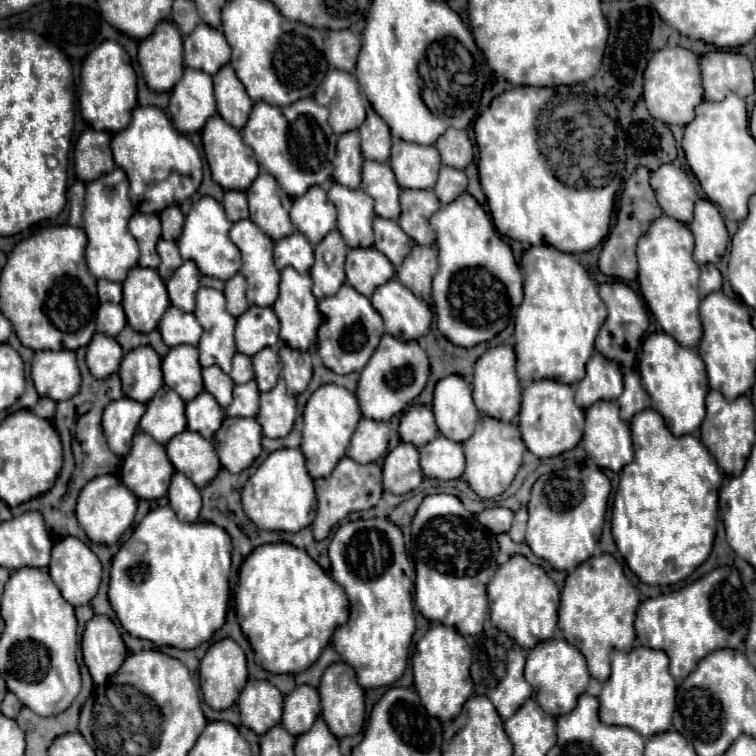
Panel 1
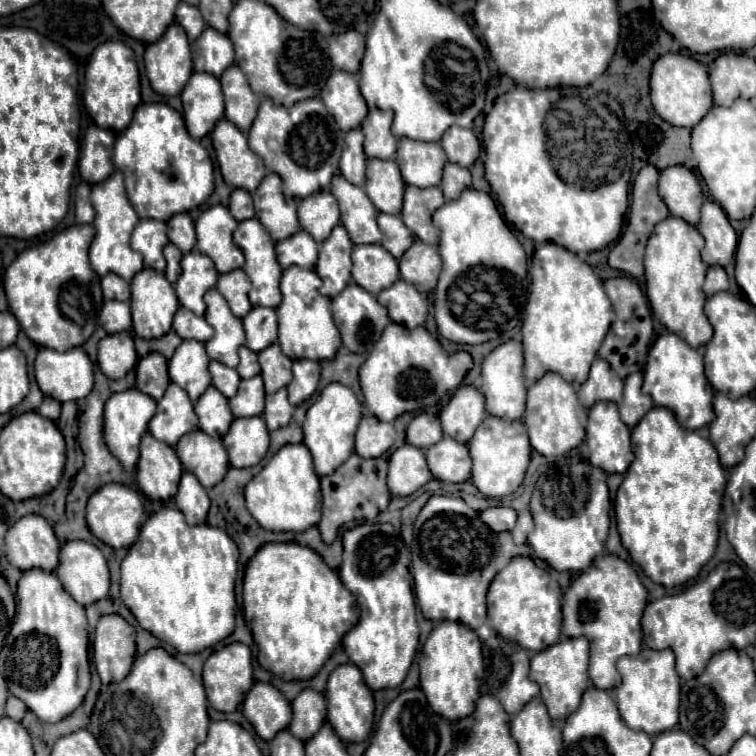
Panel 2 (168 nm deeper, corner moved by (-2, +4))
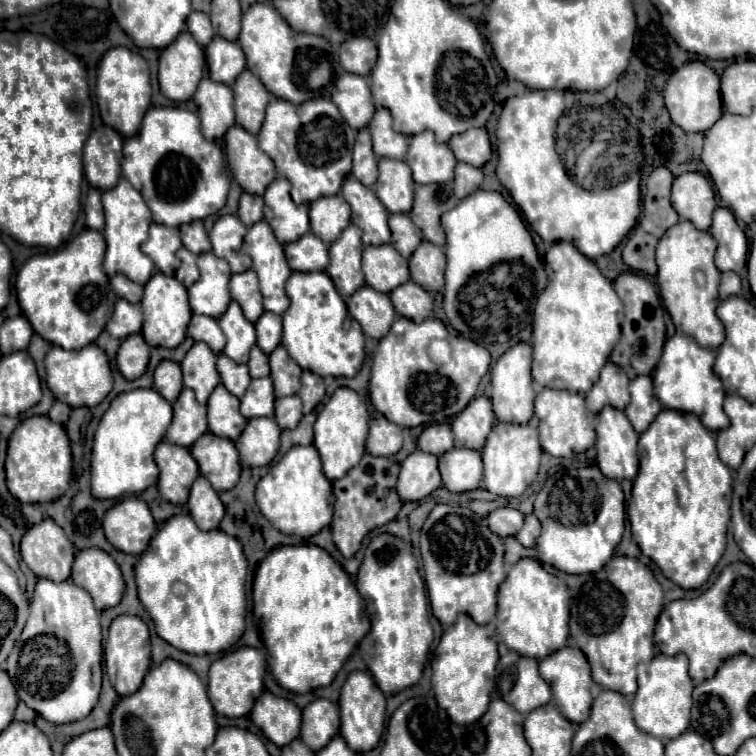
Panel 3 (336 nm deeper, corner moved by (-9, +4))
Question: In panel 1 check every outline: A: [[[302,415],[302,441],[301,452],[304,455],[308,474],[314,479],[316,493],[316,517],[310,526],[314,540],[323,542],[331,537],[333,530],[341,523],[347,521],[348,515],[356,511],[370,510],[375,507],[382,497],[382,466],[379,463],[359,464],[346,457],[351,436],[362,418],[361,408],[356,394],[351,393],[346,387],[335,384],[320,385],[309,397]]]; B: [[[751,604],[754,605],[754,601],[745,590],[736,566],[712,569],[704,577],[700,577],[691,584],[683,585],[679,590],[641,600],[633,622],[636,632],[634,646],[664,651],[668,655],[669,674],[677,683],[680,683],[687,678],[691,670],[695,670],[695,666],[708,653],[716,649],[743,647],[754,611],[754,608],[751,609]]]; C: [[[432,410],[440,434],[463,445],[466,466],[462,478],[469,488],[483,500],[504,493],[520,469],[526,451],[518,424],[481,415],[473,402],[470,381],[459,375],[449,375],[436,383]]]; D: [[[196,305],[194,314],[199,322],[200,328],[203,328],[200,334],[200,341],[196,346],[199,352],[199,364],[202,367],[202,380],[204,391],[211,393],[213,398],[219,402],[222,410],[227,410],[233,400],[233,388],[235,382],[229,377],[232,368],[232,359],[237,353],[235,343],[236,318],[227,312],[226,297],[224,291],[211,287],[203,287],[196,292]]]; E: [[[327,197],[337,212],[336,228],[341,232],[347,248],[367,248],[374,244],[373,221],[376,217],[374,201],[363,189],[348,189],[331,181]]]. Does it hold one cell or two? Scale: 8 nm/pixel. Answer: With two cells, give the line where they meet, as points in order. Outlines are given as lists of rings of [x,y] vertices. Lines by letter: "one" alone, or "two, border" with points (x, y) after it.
A: two, border (345, 456), (336, 463), (326, 476), (321, 476), (314, 480)
B: one
C: two, border (481, 415), (475, 421), (471, 435), (462, 443)
D: two, border (202, 368), (216, 364), (228, 374)
E: one

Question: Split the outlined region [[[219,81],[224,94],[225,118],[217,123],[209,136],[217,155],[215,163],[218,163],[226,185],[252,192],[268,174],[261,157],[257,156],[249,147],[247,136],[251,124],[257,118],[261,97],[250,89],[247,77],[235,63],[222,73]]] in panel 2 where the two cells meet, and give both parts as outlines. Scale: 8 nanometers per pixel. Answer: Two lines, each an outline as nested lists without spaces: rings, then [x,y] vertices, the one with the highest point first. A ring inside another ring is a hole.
[[[235,63],[222,73],[219,81],[224,94],[225,118],[247,135],[257,118],[261,97],[250,89],[247,77]]]
[[[227,118],[221,119],[209,136],[226,185],[252,192],[264,181],[268,170],[248,145],[248,136]]]

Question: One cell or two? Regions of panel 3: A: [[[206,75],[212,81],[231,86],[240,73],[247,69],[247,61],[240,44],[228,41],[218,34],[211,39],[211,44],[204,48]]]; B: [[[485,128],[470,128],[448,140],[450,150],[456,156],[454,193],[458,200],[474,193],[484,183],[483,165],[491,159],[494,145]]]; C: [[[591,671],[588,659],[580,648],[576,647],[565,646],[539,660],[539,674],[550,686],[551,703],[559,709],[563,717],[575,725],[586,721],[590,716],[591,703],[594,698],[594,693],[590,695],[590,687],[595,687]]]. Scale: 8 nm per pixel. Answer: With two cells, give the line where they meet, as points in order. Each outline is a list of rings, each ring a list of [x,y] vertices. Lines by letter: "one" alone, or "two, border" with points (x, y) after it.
A: one
B: two, border (457, 162), (467, 162), (481, 168)
C: one

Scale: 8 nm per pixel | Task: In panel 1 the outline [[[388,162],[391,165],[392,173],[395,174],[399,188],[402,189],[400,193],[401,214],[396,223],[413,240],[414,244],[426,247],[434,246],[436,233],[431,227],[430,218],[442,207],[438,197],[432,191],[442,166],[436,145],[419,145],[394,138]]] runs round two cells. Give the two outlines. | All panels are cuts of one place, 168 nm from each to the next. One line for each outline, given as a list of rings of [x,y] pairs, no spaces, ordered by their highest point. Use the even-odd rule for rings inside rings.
[[[399,138],[392,140],[388,162],[402,190],[432,190],[442,166],[435,144],[419,145]]]
[[[403,189],[400,193],[401,214],[396,223],[414,244],[434,246],[436,233],[430,218],[440,207],[442,204],[432,190]]]

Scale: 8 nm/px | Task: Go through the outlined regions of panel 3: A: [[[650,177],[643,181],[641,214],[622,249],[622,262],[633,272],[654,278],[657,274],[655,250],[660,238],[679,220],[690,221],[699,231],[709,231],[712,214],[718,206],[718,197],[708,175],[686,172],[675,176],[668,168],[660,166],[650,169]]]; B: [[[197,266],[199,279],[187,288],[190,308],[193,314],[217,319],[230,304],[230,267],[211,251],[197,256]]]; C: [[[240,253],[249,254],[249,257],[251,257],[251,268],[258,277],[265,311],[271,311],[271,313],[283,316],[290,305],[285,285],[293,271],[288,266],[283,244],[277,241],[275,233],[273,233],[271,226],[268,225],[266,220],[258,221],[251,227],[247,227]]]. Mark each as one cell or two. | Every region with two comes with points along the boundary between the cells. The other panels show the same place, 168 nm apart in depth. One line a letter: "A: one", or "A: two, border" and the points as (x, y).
A: two, border (675, 176), (670, 187), (670, 204), (679, 219)
B: one
C: one

